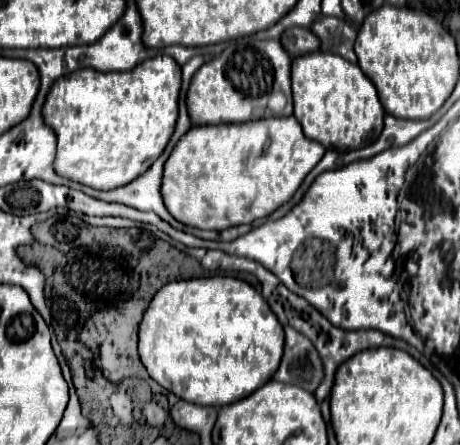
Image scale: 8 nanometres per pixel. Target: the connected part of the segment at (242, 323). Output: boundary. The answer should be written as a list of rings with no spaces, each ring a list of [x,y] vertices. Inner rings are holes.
[[[215,275],[215,277],[201,277],[201,279],[185,279],[185,281],[171,281],[167,285],[163,285],[149,309],[143,315],[143,321],[139,323],[139,357],[149,373],[151,379],[155,379],[161,387],[165,387],[169,393],[177,395],[179,399],[185,399],[189,403],[197,403],[197,405],[211,405],[211,407],[223,407],[229,405],[233,401],[239,401],[247,395],[251,395],[255,389],[259,389],[261,385],[265,385],[265,381],[271,379],[271,371],[275,371],[275,367],[279,365],[279,355],[283,355],[283,327],[281,323],[275,319],[275,313],[271,313],[271,309],[267,307],[265,299],[245,281],[235,279],[235,277],[225,277],[225,275]]]

